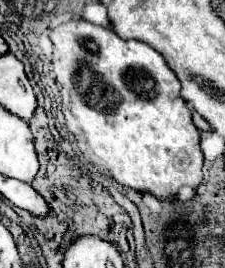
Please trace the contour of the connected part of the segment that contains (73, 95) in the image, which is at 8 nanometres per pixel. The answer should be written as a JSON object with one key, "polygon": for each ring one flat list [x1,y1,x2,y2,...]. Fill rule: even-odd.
{"polygon":[[71,18,69,22,65,22,61,26,59,32,49,32,49,38,53,42,53,52,51,52,51,64,53,64,53,74,55,74,55,80,61,88,61,94,63,94,63,116,65,116,65,124,69,128,69,132,73,132,77,144,79,144,79,150,83,152,83,156,93,164,97,166,103,174,107,174,109,178,117,180,119,184,123,186,129,186,137,192,151,192,155,194,157,198,165,200,169,194,177,194,177,190,181,186,193,186,197,188,203,180,203,154,201,154,201,148,199,148,199,130,195,128,193,120,191,120,191,110,187,108,185,100,181,98,179,90,181,90,181,84,175,76,175,72,165,64,163,56,153,50,149,44,141,42,141,40,121,40,113,30,105,28,105,26,97,26,97,24,91,24,83,18]]}

